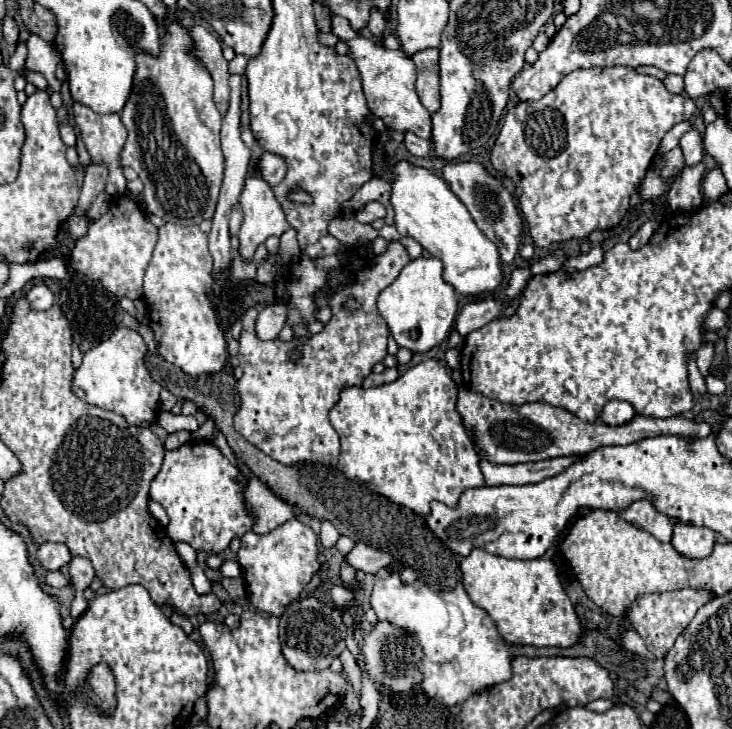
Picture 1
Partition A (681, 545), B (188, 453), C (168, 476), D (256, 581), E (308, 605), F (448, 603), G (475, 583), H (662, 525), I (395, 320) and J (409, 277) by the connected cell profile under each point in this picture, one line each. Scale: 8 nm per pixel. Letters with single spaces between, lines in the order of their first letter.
A
B C
D
E
F
G
H
I J

